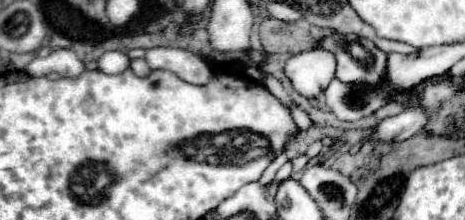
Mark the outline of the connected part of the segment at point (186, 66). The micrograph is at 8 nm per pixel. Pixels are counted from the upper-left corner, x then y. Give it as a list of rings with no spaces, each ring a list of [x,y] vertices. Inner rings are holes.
[[[154,47],[146,51],[146,63],[150,69],[164,69],[178,75],[182,81],[192,85],[206,85],[214,71],[212,67],[192,51],[174,47]]]

